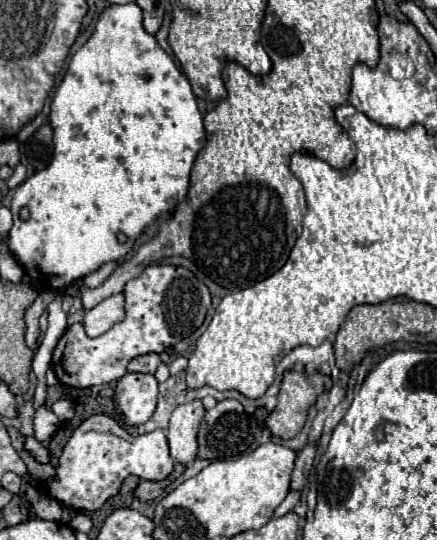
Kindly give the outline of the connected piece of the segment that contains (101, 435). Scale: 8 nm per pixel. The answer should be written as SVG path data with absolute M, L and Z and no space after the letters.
M94 414L86 418L66 442L56 474L44 482L50 498L74 510L98 510L108 498L120 492L122 482L134 474L142 480L164 480L170 476L174 460L168 452L164 430L154 430L142 436L130 436L112 416Z

